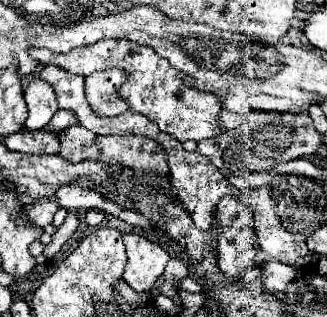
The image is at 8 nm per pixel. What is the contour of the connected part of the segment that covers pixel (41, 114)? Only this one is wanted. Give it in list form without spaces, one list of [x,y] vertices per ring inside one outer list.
[[[33,79],[27,85],[25,103],[27,103],[27,111],[29,111],[27,121],[25,121],[27,129],[45,127],[59,109],[57,95],[55,95],[53,87],[43,79]]]

